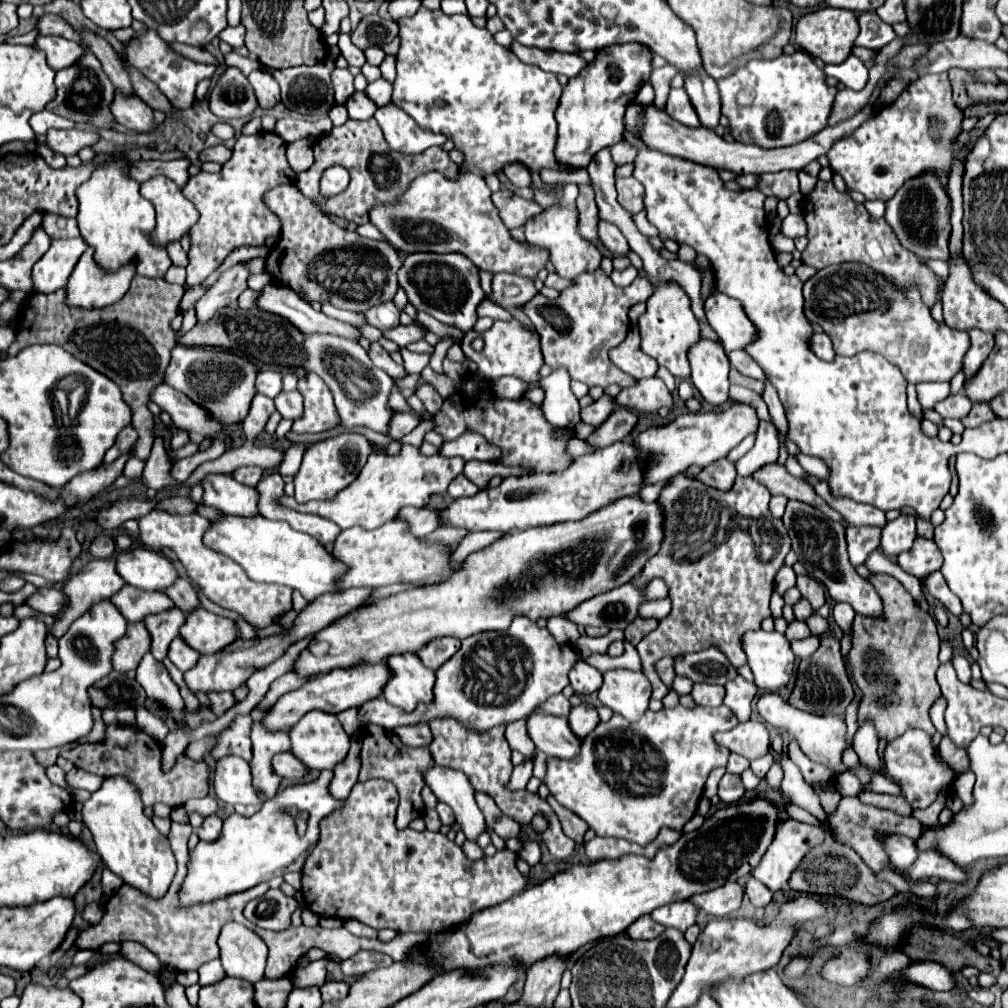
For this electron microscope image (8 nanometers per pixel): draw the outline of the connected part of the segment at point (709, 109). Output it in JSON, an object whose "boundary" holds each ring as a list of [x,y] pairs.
{"boundary":[[[704,71],[698,75],[690,75],[684,79],[684,87],[688,97],[700,117],[700,123],[706,129],[714,129],[720,123],[720,95],[716,81],[708,77]]]}

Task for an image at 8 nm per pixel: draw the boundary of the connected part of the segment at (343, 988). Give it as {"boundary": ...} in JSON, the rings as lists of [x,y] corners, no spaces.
{"boundary":[[[326,981],[322,987],[320,987],[320,993],[322,993],[322,999],[324,1001],[336,1001],[340,997],[346,997],[348,993],[348,985],[344,981]]]}

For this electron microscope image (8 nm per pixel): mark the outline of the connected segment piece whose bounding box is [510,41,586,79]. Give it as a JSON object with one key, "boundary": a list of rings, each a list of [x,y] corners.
{"boundary":[[[512,41],[512,53],[524,61],[524,63],[530,63],[530,65],[538,65],[540,69],[544,71],[550,71],[554,75],[566,75],[568,79],[570,77],[576,77],[586,61],[582,57],[578,57],[576,53],[562,53],[562,51],[544,51],[544,49],[536,49],[536,47],[526,47],[526,45],[520,45],[518,41]]]}

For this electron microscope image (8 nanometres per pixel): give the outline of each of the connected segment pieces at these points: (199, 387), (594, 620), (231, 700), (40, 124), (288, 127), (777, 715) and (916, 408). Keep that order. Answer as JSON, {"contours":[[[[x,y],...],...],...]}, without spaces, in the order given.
{"contours":[[[[176,345],[172,349],[172,361],[168,365],[164,383],[182,391],[198,405],[204,405],[204,409],[212,409],[212,413],[220,413],[220,417],[224,417],[228,425],[234,425],[246,417],[250,409],[250,401],[256,395],[254,389],[256,373],[258,373],[256,365],[224,349]]],[[[660,579],[650,581],[644,591],[632,587],[632,583],[626,583],[626,585],[616,587],[616,589],[610,589],[608,593],[596,595],[596,597],[592,597],[592,599],[580,603],[576,609],[568,611],[568,613],[564,615],[564,619],[568,619],[570,623],[574,623],[574,625],[578,625],[578,627],[582,627],[582,629],[588,627],[588,625],[590,625],[590,627],[602,627],[602,625],[606,625],[608,629],[626,629],[626,625],[628,625],[630,621],[634,621],[640,603],[644,603],[644,601],[648,601],[648,599],[666,597],[666,593],[668,593],[668,589],[666,589],[664,581],[660,581]]],[[[208,693],[208,697],[212,701],[212,713],[216,713],[218,717],[222,717],[230,707],[238,703],[232,693]]],[[[40,111],[40,113],[34,113],[30,117],[30,125],[34,129],[34,133],[40,133],[44,135],[48,129],[72,129],[74,123],[56,115],[56,113],[50,113],[50,111]]],[[[280,119],[280,121],[276,121],[276,129],[274,129],[274,131],[276,131],[284,141],[292,143],[292,141],[296,141],[296,139],[304,139],[304,137],[310,137],[310,135],[320,137],[320,135],[328,133],[330,127],[332,127],[330,119],[326,119],[326,121],[316,121],[316,123],[296,121],[296,119]]],[[[766,693],[758,699],[758,711],[764,717],[766,723],[776,727],[782,733],[788,733],[800,743],[800,749],[816,763],[824,763],[830,769],[836,769],[836,773],[844,773],[842,765],[842,751],[846,749],[846,723],[842,717],[816,717],[810,713],[800,713],[798,709],[792,709],[778,693]]],[[[908,385],[908,411],[914,415],[914,417],[920,417],[922,419],[922,407],[916,399],[916,389],[914,385]]]]}

